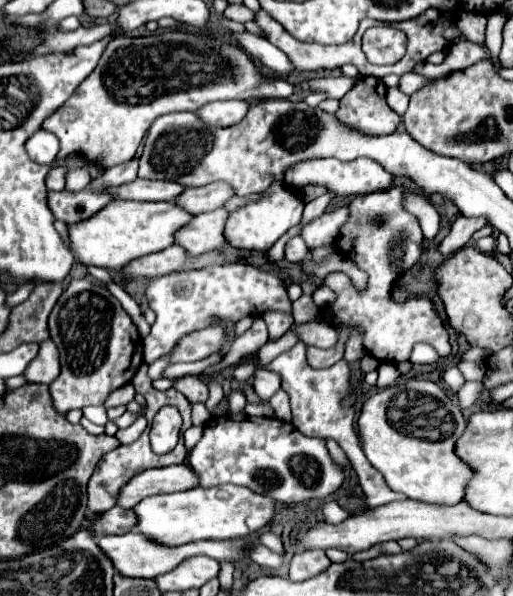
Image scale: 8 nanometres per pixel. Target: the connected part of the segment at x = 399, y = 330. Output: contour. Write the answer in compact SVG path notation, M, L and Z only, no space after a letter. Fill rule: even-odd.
M396 185L394 189L388 189L386 193L358 195L350 201L348 209L350 209L350 217L348 217L346 225L340 227L340 233L338 233L334 245L344 253L348 251L350 261L354 261L356 267L360 267L362 271L368 273L368 289L360 295L358 293L336 293L334 303L330 303L326 307L326 319L336 329L338 343L330 349L308 347L308 351L306 351L308 353L308 365L320 369L320 367L332 367L336 361L340 361L342 359L342 349L344 349L344 345L346 345L346 341L348 341L348 337L354 329L358 329L362 333L364 347L366 347L368 355L376 357L378 361L394 361L394 363L408 361L412 347L420 341L430 343L440 353L442 359L448 359L450 353L452 353L452 347L448 343L448 331L444 329L442 319L434 311L432 302L428 298L425 298L425 303L422 303L420 298L409 298L404 303L396 303L392 299L392 287L398 281L398 277L404 275L408 269L412 269L420 261L422 241L424 241L418 219L410 211L406 211L406 207L404 207L404 187Z

